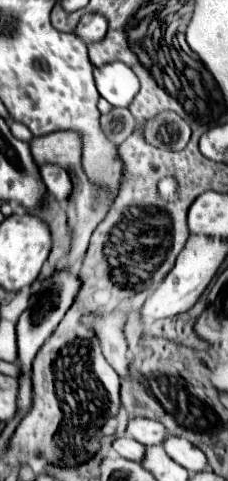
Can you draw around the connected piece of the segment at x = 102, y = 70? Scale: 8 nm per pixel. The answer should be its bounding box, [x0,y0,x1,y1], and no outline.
[95,61,141,107]

